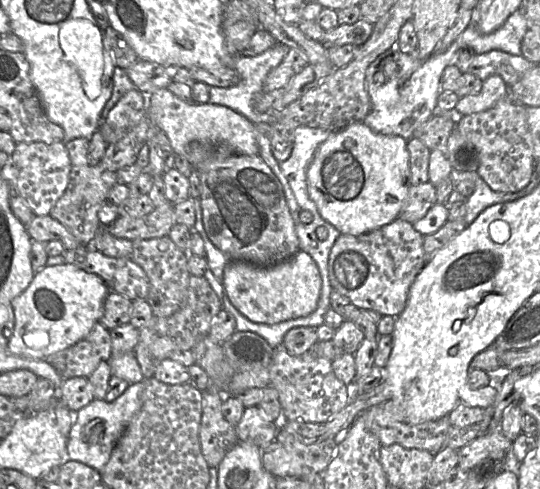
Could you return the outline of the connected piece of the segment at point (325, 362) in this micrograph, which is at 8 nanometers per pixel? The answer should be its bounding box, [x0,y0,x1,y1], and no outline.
[270,346,351,422]

